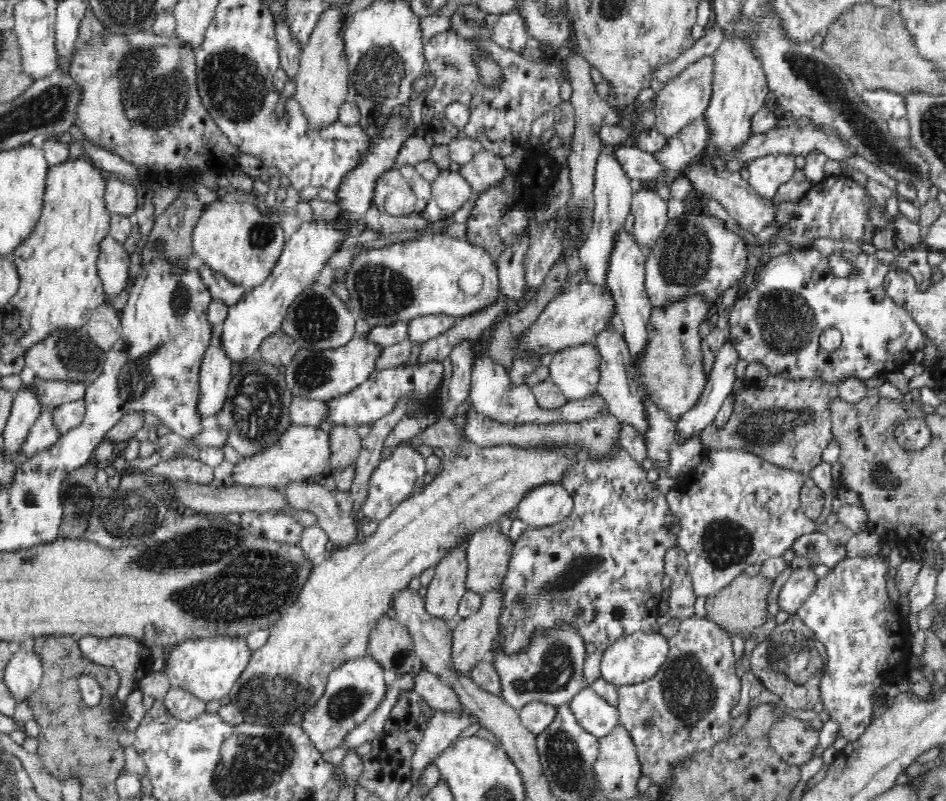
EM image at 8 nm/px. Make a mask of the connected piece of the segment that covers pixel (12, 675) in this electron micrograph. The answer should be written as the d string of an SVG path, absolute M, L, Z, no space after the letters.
M16 646L16 654L6 666L2 678L10 697L16 703L28 701L39 690L42 677L42 663L34 652Z

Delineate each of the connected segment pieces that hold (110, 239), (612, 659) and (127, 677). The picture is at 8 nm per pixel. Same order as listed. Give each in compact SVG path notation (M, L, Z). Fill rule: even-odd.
M112 233L105 234L98 243L98 272L105 285L106 294L120 294L128 285L130 255L125 251L123 242Z
M640 630L618 638L607 648L601 662L601 674L617 686L642 683L660 672L667 664L670 652L670 640L662 632Z
M86 634L79 637L79 644L84 655L94 663L113 668L119 677L119 701L126 702L129 695L137 689L141 678L150 670L153 660L150 648L144 646L140 641L126 634L111 635L101 638L94 634Z

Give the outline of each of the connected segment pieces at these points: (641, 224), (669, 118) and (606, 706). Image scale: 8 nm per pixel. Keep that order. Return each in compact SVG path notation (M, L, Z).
M636 186L631 196L631 213L635 216L633 232L646 249L668 224L667 202L654 189Z
M704 56L690 64L682 73L666 83L655 96L653 127L666 139L674 139L676 135L693 120L704 115L710 108L713 91L714 57Z
M590 686L572 700L571 706L580 726L596 737L614 730L621 720L618 707L594 693Z

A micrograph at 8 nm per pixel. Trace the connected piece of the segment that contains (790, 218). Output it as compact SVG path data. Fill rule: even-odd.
M845 174L827 176L819 184L812 185L797 203L782 203L779 206L779 222L784 224L782 232L773 237L774 244L770 256L804 248L812 240L827 237L836 240L864 239L871 241L875 227L868 216L870 202L866 192L851 177Z

